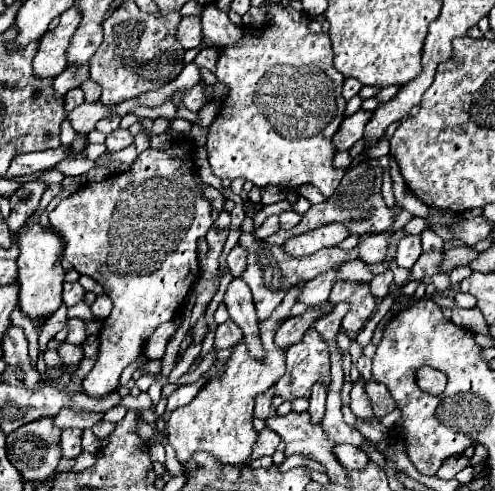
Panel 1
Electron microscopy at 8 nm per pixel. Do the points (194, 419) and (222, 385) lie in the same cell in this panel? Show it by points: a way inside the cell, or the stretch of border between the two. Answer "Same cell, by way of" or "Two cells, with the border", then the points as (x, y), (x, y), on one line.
Same cell, by way of (210, 400)

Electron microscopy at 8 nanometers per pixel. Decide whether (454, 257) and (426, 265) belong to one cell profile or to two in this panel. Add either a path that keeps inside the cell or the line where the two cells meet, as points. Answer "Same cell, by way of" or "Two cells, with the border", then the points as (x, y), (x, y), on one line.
Two cells, with the border (441, 272), (442, 261), (445, 257), (444, 250)

